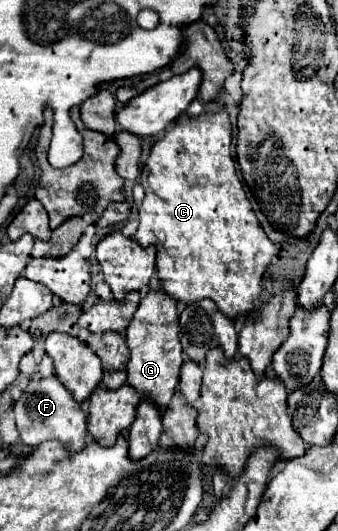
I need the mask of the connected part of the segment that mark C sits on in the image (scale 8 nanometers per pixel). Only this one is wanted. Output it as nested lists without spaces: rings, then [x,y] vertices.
[[[224,107],[218,113],[204,113],[194,119],[182,115],[172,125],[172,129],[166,131],[166,135],[152,147],[152,153],[146,161],[146,197],[138,211],[140,227],[136,241],[140,247],[156,247],[158,279],[166,295],[186,305],[202,299],[212,299],[226,317],[248,319],[258,311],[256,303],[262,293],[260,281],[266,265],[276,255],[276,247],[262,231],[250,207],[246,191],[236,175],[230,141],[232,131]]]

